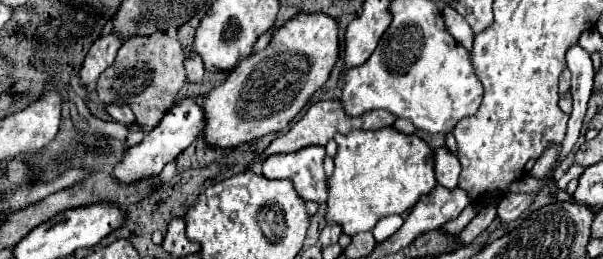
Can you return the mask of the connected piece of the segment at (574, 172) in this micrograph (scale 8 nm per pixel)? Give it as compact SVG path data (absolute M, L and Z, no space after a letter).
M572 165L572 167L566 171L566 175L564 175L562 179L556 181L556 185L558 185L560 189L566 189L566 185L568 185L572 179L578 179L582 173L584 173L584 167L580 167L580 165Z

